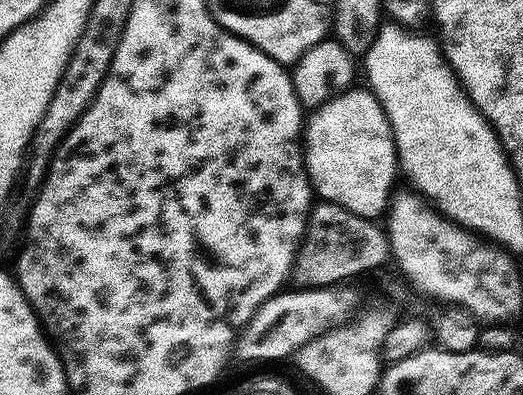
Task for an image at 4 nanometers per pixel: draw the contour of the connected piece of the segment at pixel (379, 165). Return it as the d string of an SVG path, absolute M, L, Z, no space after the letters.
M348 88L321 103L307 115L306 125L302 130L302 165L308 172L308 180L312 189L323 201L333 206L341 206L349 214L357 214L363 218L379 219L390 205L392 177L398 170L398 155L392 136L392 127L380 101L371 89L356 90Z

